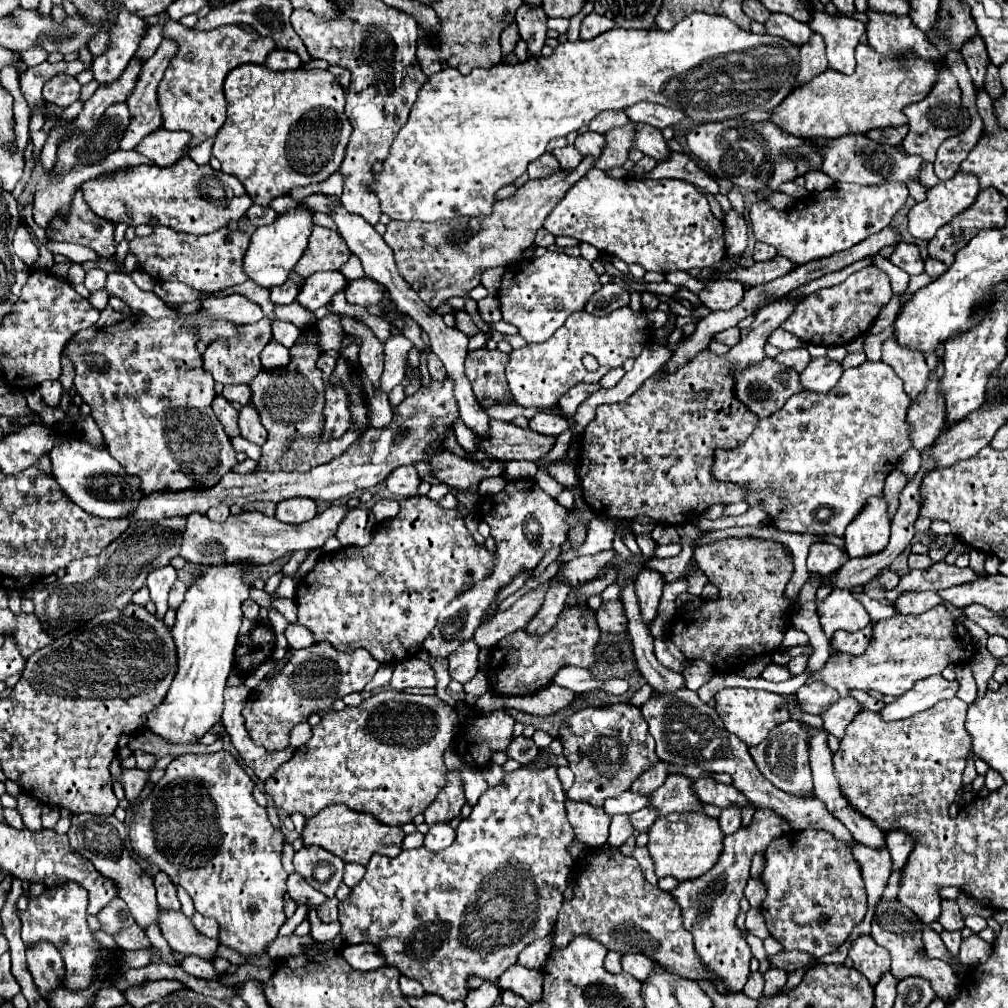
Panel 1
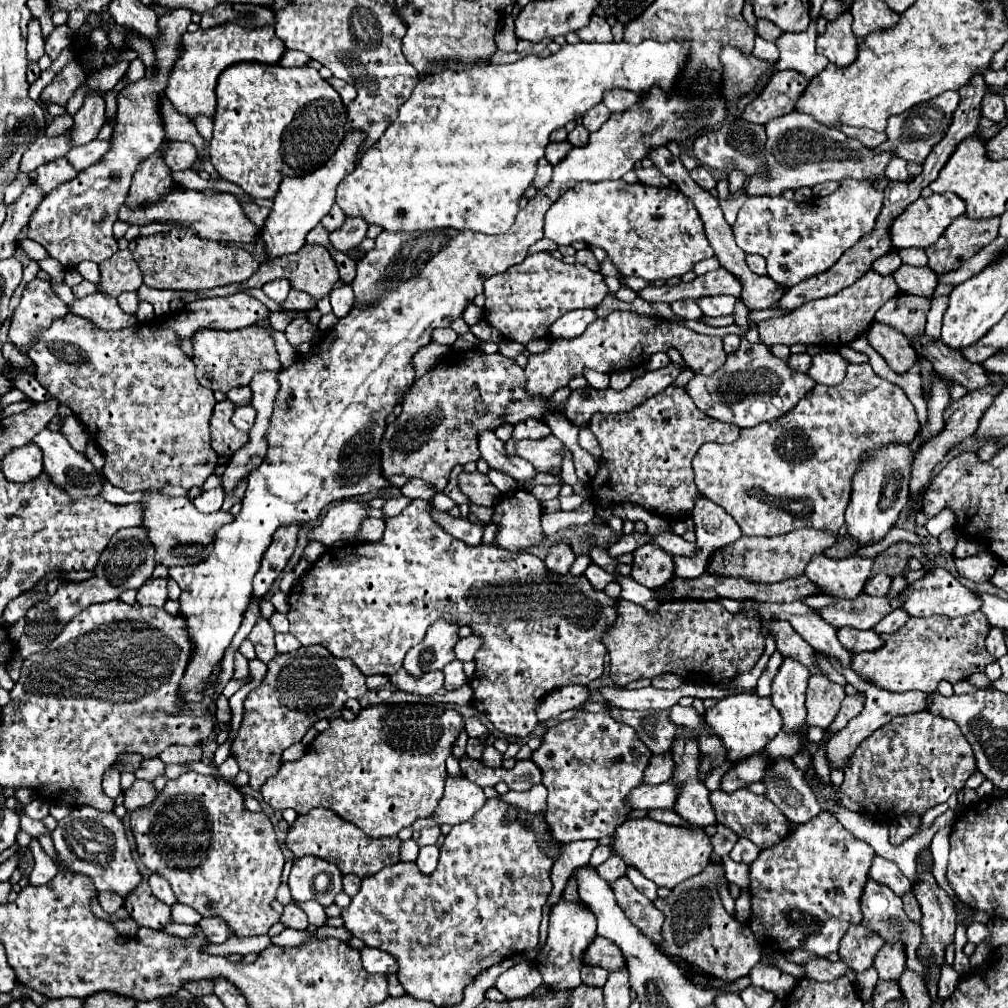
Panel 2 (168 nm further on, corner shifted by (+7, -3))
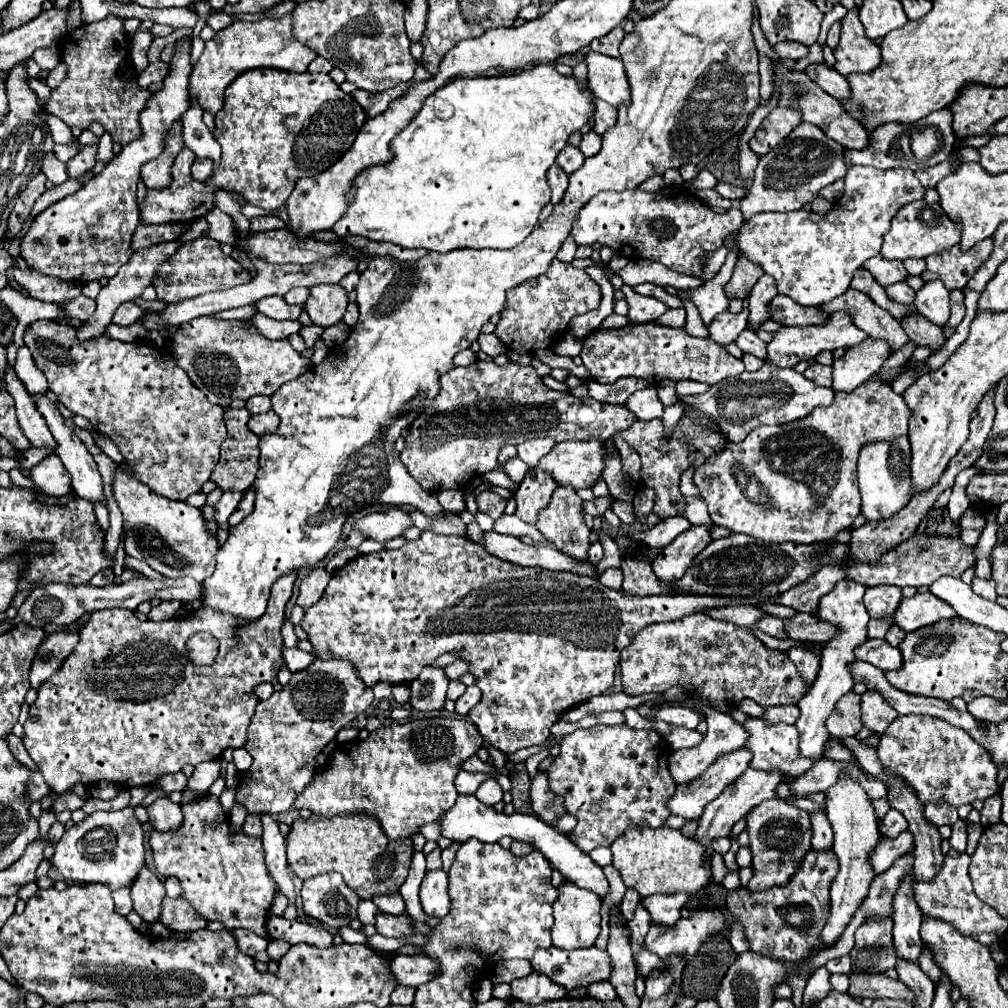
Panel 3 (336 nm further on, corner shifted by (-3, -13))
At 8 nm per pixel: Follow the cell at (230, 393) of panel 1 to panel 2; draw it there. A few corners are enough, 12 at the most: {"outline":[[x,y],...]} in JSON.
{"outline":[[248,387],[230,389],[226,395],[234,405],[250,405]]}

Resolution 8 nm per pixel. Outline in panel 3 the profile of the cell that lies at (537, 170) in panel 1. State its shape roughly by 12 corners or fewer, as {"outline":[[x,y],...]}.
{"outline":[[558,165],[548,169],[548,185],[552,201],[560,203],[568,175]]}

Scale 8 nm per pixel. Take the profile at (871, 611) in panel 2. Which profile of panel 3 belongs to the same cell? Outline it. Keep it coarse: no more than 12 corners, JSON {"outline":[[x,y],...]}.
{"outline":[[816,613],[784,619],[788,637],[826,645],[838,627]]}

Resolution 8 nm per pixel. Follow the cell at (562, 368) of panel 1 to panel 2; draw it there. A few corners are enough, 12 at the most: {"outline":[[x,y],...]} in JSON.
{"outline":[[614,311],[526,365],[530,395],[584,369],[644,367],[678,349],[700,375],[726,361],[720,337]]}

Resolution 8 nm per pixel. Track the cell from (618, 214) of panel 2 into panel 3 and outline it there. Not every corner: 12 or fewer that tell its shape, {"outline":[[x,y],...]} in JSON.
{"outline":[[602,191],[572,223],[602,245],[700,277],[744,223],[694,193]]}

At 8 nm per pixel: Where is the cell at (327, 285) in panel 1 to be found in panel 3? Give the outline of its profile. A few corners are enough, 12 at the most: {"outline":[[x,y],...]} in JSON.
{"outline":[[264,297],[256,309],[272,319],[300,319],[304,307]]}

